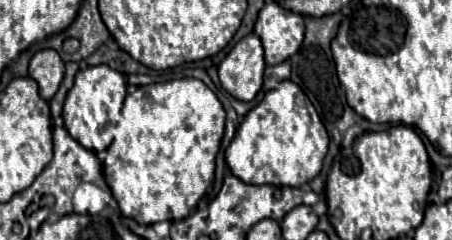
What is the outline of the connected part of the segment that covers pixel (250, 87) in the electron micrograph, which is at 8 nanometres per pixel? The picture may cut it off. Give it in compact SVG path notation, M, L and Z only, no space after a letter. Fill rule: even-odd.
M256 34L242 38L218 66L218 76L222 88L230 92L236 100L250 102L262 88L264 76L264 50Z

